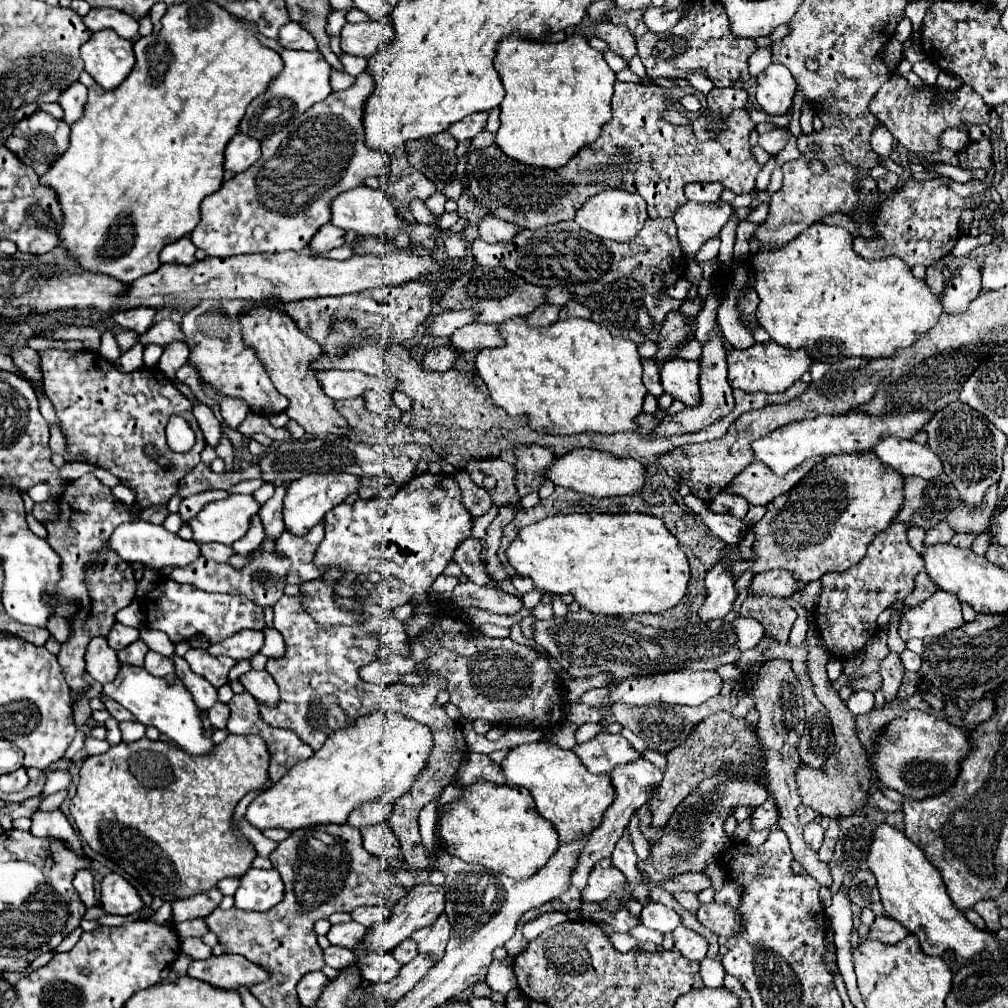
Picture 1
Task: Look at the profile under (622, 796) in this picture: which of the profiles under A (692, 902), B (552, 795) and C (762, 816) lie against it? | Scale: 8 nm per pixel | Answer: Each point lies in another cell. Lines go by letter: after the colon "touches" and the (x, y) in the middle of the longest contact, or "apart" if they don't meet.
A: apart
B: touches (608, 807)
C: apart

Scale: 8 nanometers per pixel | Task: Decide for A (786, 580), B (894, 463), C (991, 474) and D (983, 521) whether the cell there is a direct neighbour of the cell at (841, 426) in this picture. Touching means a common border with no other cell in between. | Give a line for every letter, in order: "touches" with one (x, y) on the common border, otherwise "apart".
A: apart
B: touches (887, 437)
C: touches (927, 421)
D: apart

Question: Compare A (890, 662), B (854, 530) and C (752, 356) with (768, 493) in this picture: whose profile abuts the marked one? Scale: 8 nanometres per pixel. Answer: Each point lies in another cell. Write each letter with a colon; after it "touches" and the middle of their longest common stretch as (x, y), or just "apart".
A: apart
B: touches (795, 483)
C: apart

